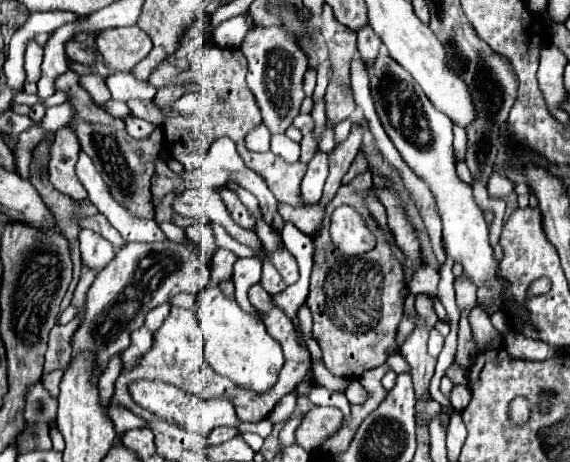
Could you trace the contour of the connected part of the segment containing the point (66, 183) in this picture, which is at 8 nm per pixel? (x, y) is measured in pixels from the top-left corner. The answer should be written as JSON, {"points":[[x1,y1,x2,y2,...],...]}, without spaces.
{"points":[[62,127,56,131,56,141,50,149,50,181,54,187,76,201,86,199,80,181,76,179,74,165,80,143,76,143,76,135,72,131,64,131]]}

